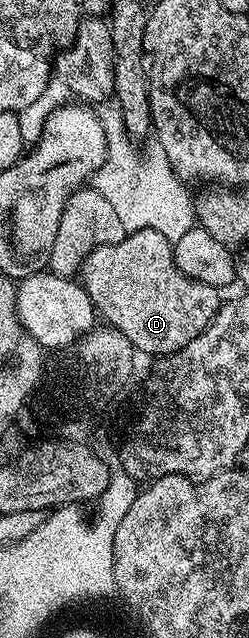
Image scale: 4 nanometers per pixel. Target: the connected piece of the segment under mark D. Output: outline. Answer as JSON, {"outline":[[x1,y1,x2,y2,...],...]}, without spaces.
{"outline":[[140,229,126,234,124,241,92,249,82,266,80,282,95,312,128,337,135,352,153,357,176,353,200,337,224,302,218,296,219,288,192,281,176,269,172,244,154,229]]}

